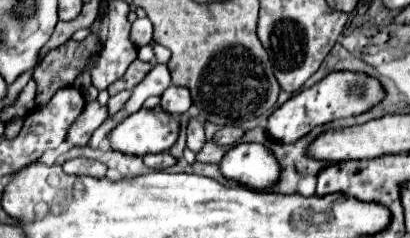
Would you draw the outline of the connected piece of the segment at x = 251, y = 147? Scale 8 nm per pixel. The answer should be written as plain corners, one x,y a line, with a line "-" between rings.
238,143
222,157
220,173
228,181
264,191
278,181
280,165
264,145

